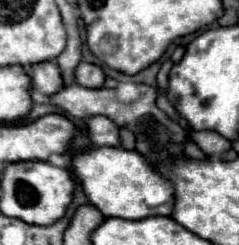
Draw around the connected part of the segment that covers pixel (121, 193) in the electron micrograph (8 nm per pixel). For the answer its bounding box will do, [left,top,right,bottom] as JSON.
[72,147,174,221]

